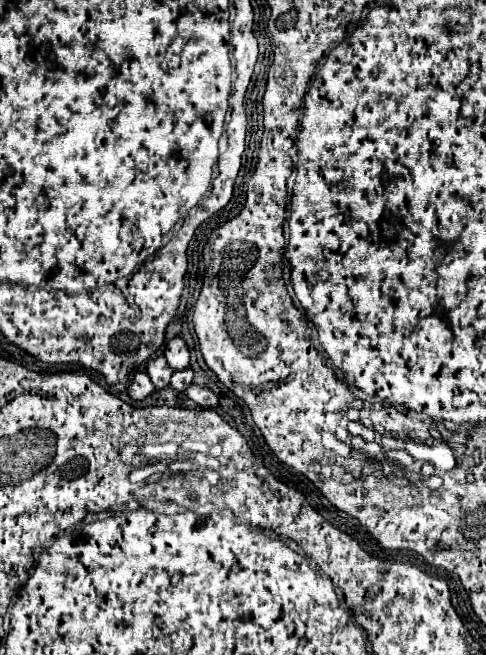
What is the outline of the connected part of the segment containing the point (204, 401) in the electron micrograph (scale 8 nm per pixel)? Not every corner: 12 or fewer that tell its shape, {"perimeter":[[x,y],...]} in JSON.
{"perimeter":[[190,384],[184,394],[202,408],[216,408],[218,396]]}

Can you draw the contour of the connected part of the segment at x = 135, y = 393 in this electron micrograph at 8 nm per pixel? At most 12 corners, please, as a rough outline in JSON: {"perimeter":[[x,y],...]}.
{"perimeter":[[136,372],[128,396],[142,400],[154,392],[146,372]]}

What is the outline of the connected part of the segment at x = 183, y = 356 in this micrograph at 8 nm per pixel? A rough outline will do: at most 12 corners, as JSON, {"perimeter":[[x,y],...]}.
{"perimeter":[[180,336],[166,342],[164,356],[174,370],[188,368],[190,352]]}

